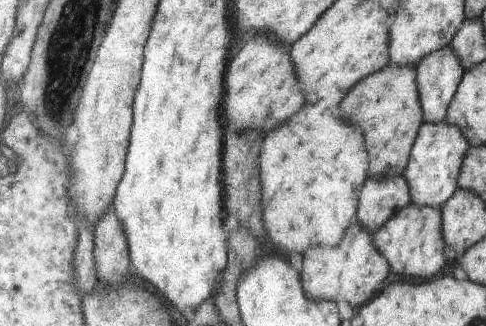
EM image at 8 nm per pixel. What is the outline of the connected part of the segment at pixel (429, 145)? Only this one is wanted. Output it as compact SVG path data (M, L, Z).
M446 118L435 123L424 122L410 152L406 172L403 173L410 187L412 203L440 208L442 204L446 204L457 192L458 172L461 172L460 166L463 166L469 147L470 143L464 138L463 132L451 125Z

